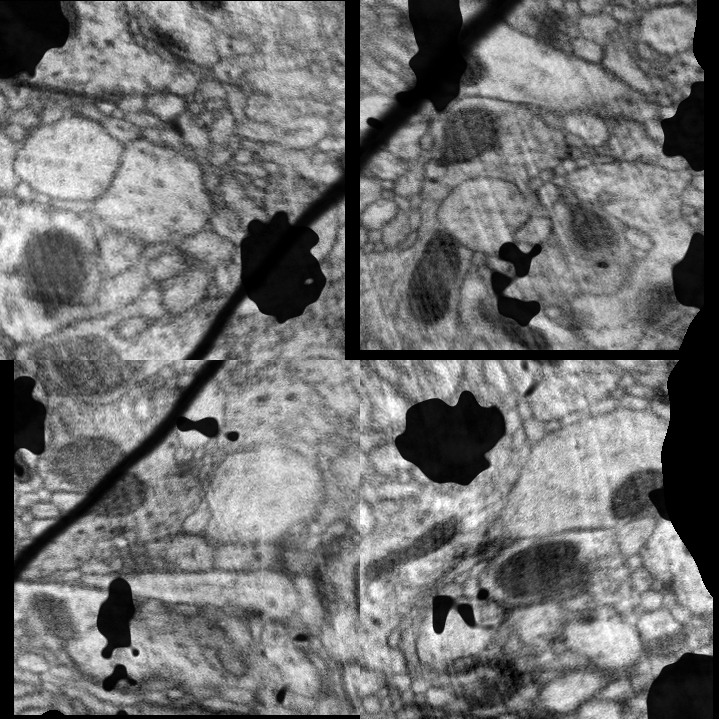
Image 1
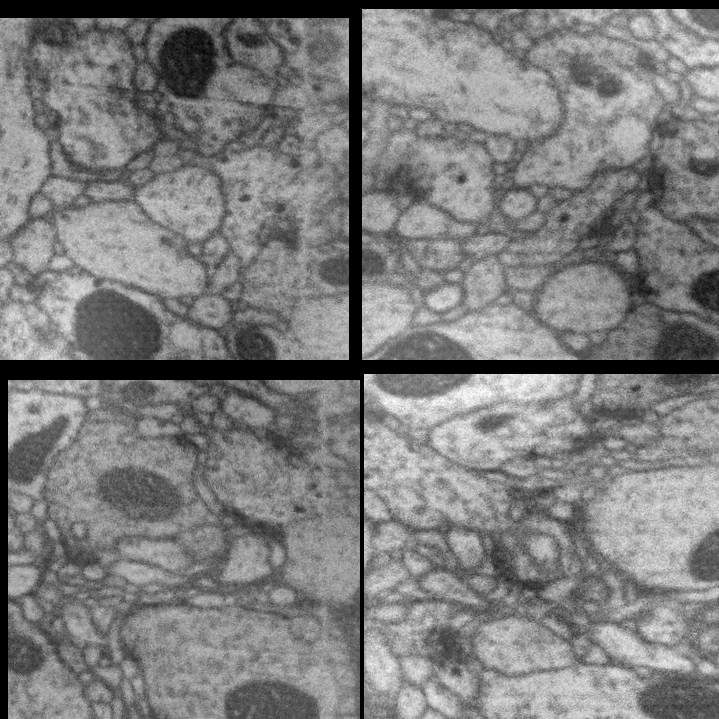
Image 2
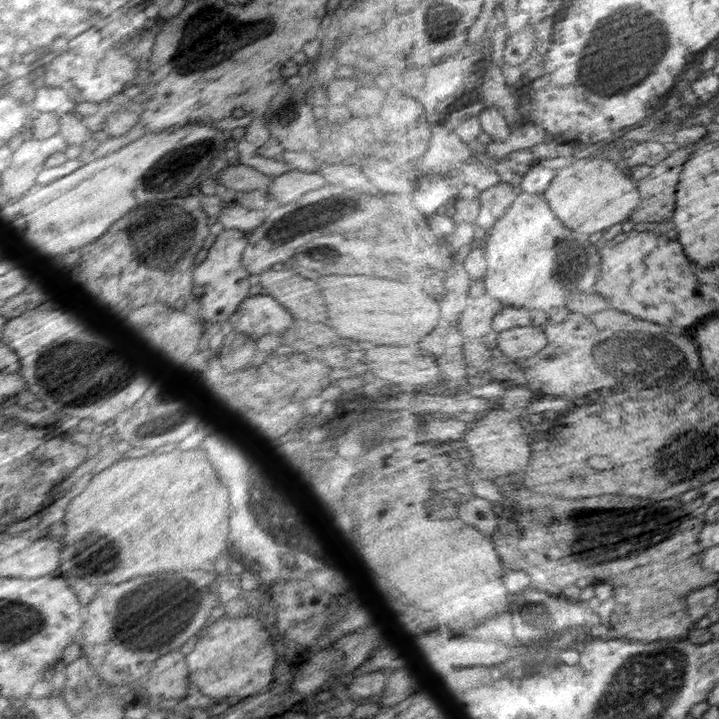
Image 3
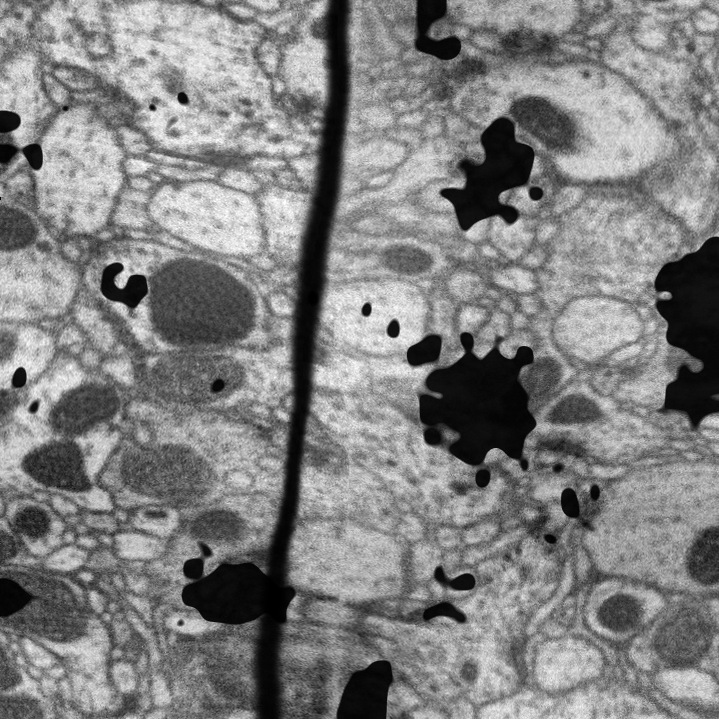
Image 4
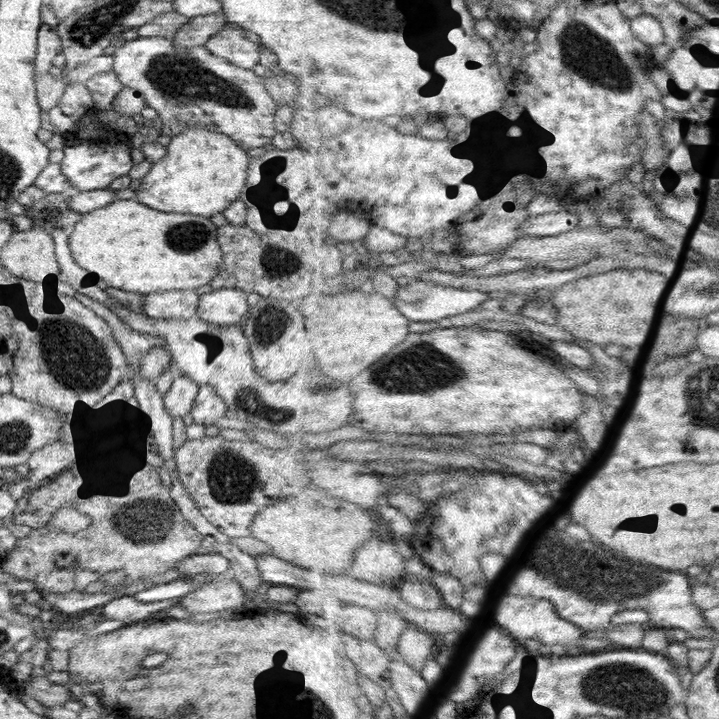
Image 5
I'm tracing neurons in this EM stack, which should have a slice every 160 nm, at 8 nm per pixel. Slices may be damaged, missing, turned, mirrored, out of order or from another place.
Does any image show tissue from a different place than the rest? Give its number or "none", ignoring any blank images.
none

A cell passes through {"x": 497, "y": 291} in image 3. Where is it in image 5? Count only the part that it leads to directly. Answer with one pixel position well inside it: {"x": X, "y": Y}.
{"x": 200, "y": 176}

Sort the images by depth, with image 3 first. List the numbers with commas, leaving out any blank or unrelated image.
3, 1, 4, 2, 5

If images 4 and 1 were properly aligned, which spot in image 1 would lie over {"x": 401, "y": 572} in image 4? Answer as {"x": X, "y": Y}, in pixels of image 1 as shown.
{"x": 309, "y": 492}

